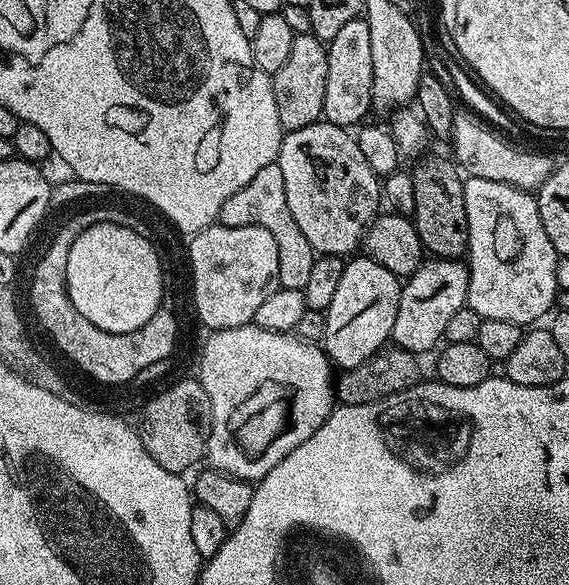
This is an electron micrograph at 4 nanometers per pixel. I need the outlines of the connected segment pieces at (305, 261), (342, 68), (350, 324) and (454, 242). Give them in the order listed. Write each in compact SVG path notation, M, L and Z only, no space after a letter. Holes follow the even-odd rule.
M279 163L258 170L258 174L242 186L242 190L230 194L222 205L218 220L226 226L262 226L270 230L270 234L274 234L274 242L278 242L280 287L304 291L318 253L312 249L310 242L306 242L306 234L302 234L298 222L294 222L294 214L290 214L290 205L286 202L286 182L282 179Z
M357 18L346 22L346 26L339 28L338 34L334 34L334 38L327 41L326 47L328 57L326 58L326 102L323 119L329 124L348 130L353 127L351 124L359 125L367 121L368 112L373 111L374 61L372 61L370 26L367 19ZM350 80L352 80L352 110L350 110L350 100L342 96L342 92L350 90Z
M366 254L357 255L345 263L338 290L334 293L334 302L330 302L328 311L324 313L322 347L337 369L362 366L366 358L373 356L391 341L394 318L398 318L401 287L401 281L393 272Z
M436 156L433 160L421 159L417 168L411 169L414 182L414 210L410 213L412 225L418 230L425 253L442 260L460 260L468 251L466 205L463 197L464 180L459 167L451 159Z

